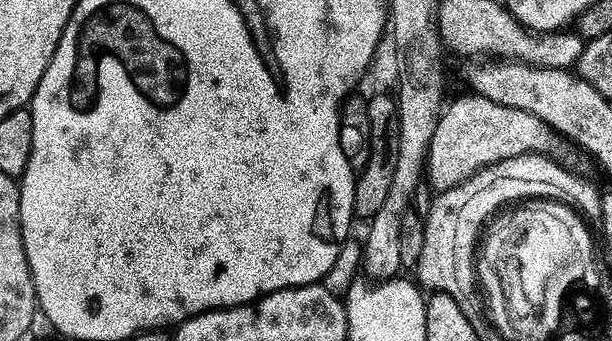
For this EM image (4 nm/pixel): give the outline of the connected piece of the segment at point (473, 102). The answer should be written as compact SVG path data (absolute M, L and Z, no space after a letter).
M477 93L469 94L463 97L462 103L456 104L454 108L451 106L445 112L430 146L428 183L431 183L438 193L456 190L487 167L517 160L520 152L517 141L510 139L514 135L510 127L522 127L526 137L530 137L539 126L535 115L499 103L491 103L489 99Z

